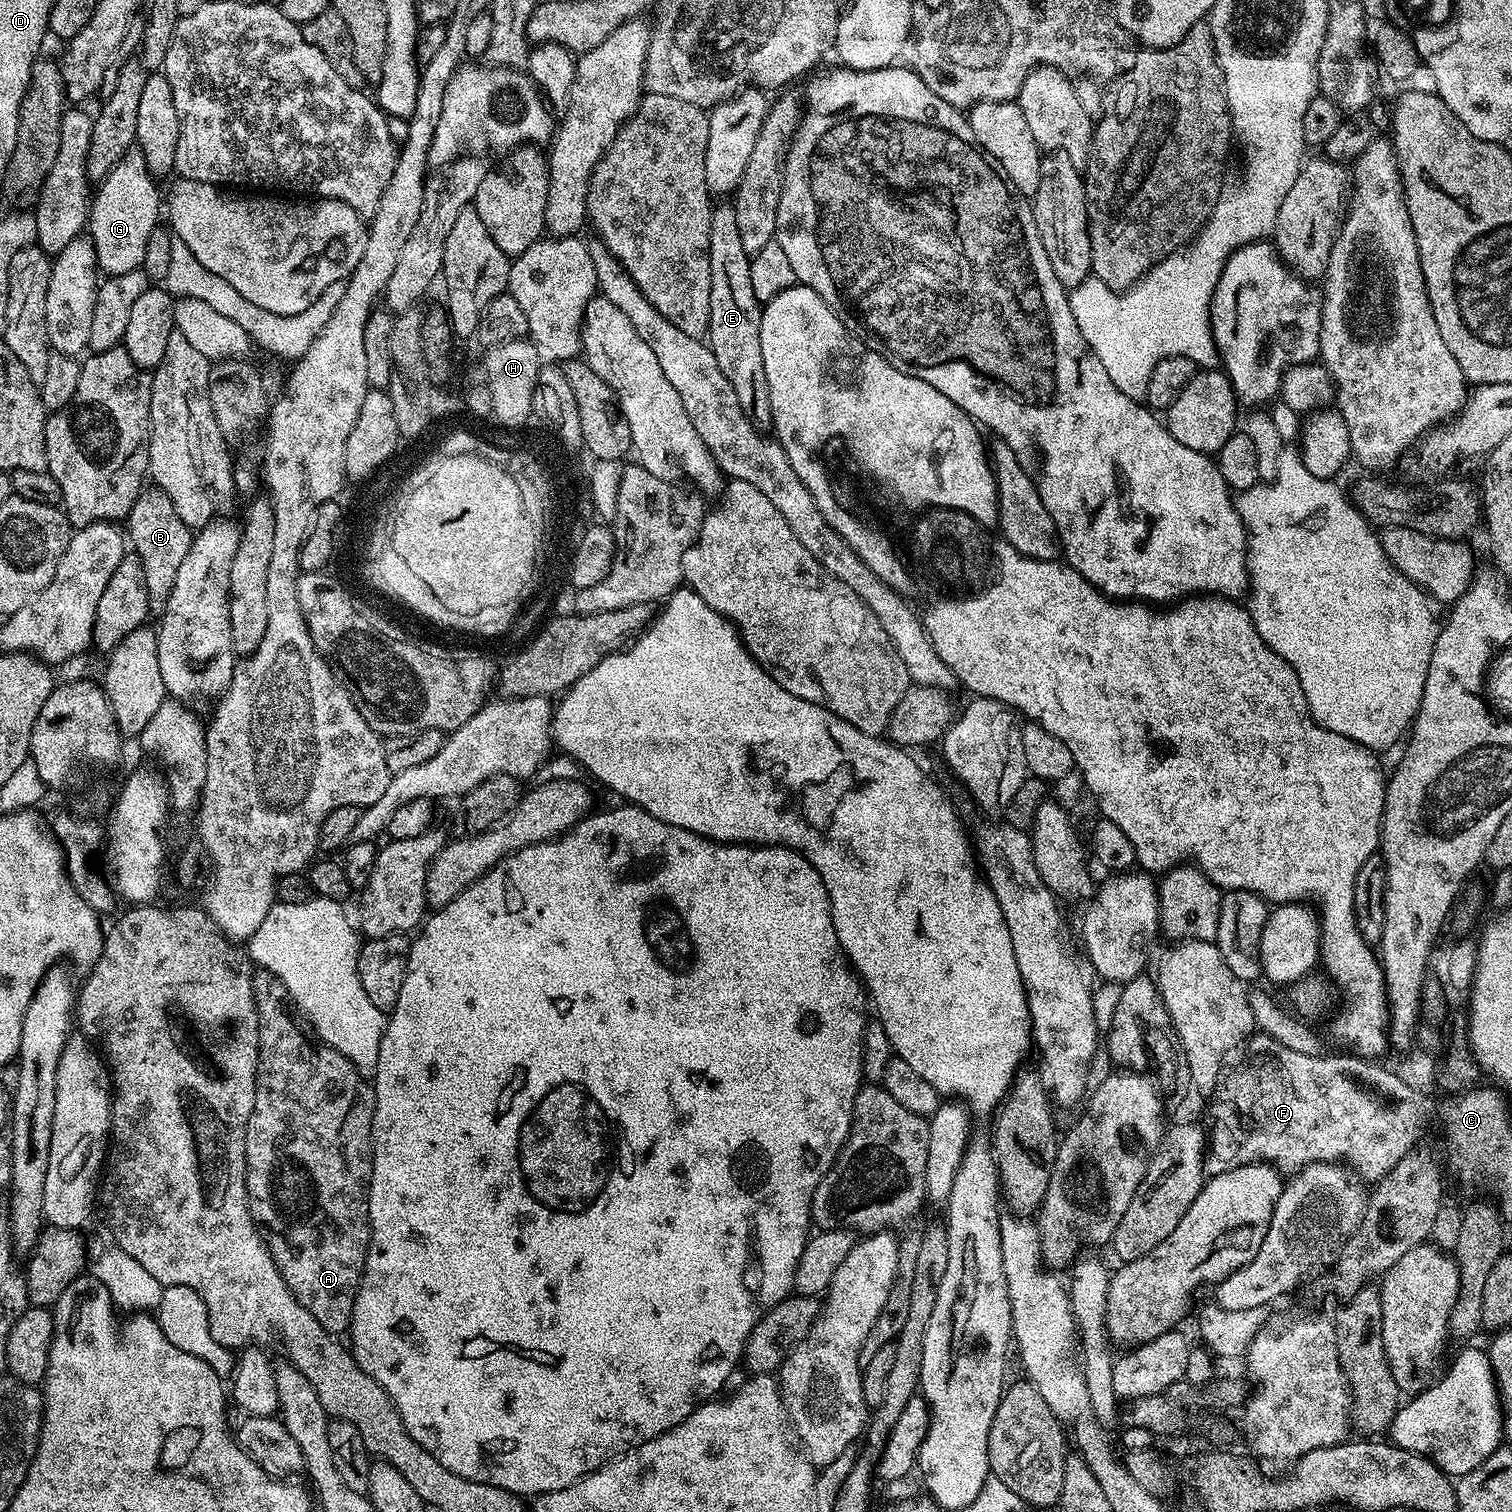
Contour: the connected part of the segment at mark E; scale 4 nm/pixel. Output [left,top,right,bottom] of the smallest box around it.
[706,203,772,434]

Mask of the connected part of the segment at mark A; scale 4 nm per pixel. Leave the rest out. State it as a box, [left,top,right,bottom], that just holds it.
[246,970,376,1334]

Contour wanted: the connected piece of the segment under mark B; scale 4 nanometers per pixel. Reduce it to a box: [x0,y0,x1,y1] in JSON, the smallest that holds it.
[126,486,194,609]

